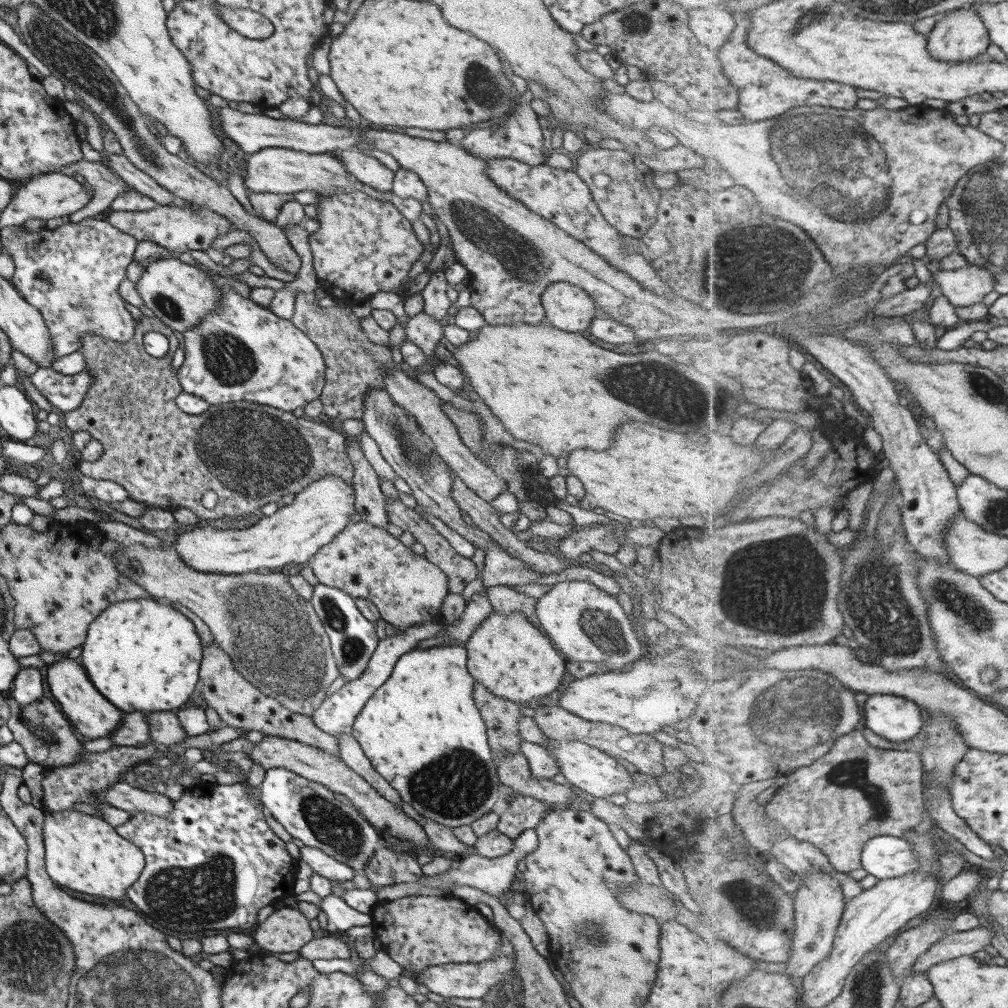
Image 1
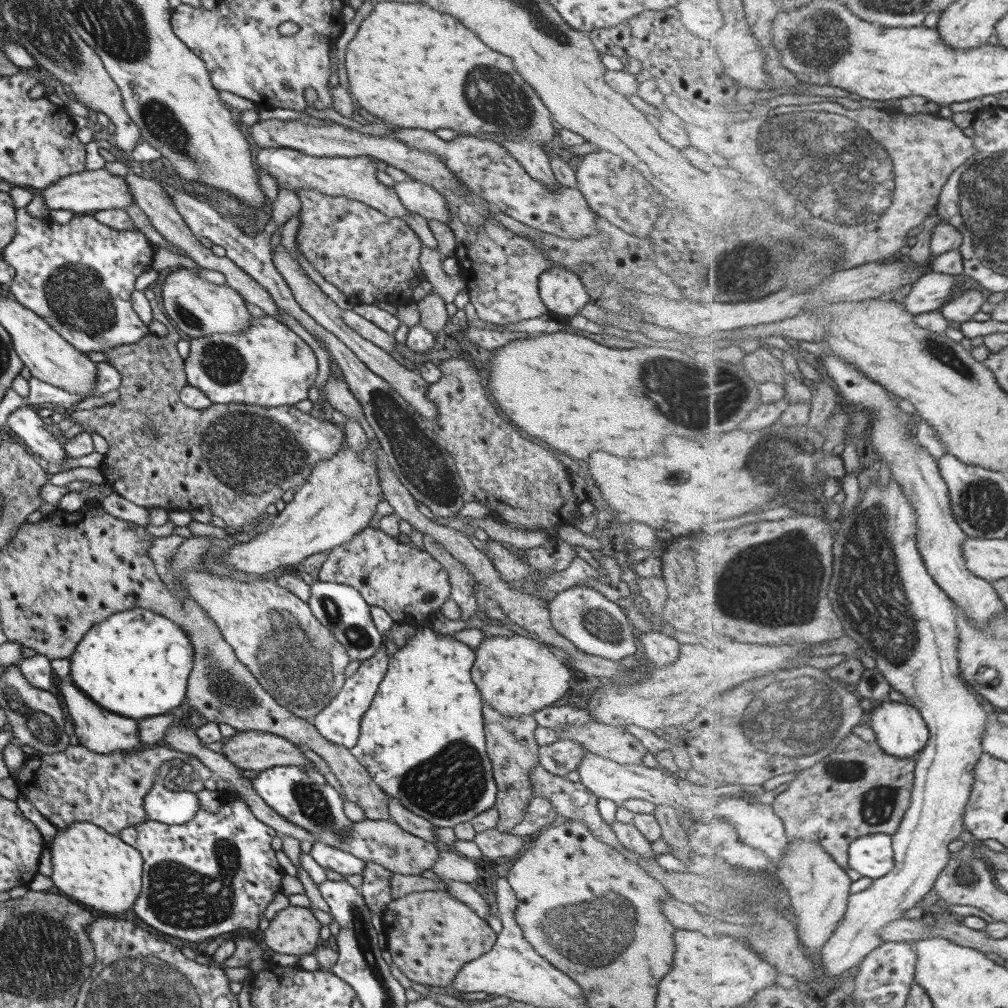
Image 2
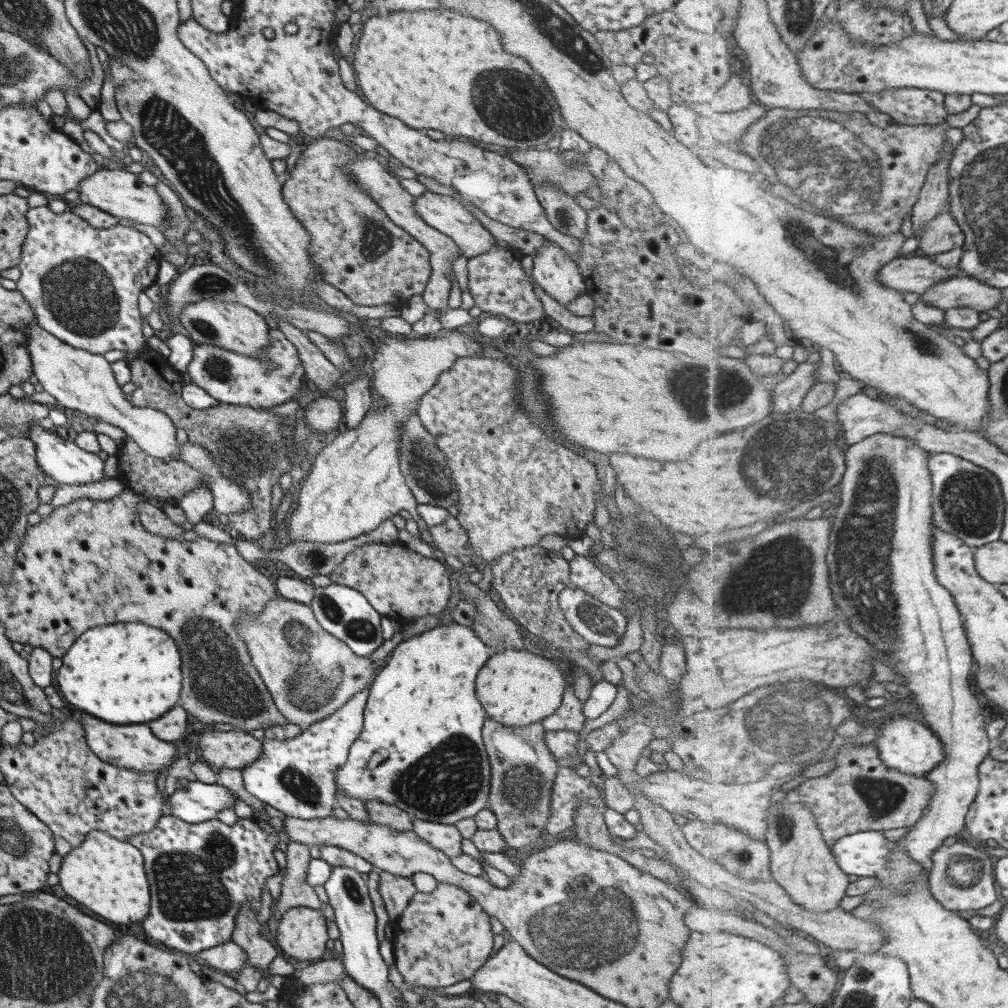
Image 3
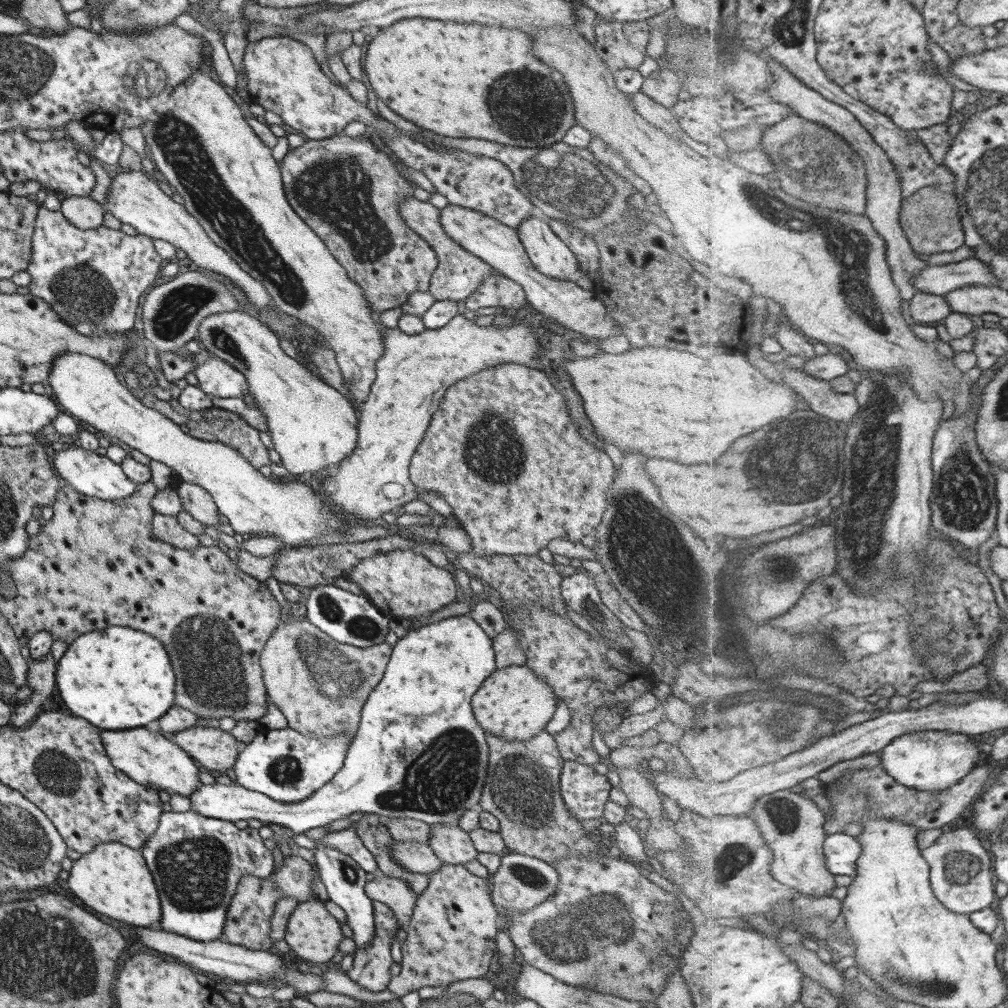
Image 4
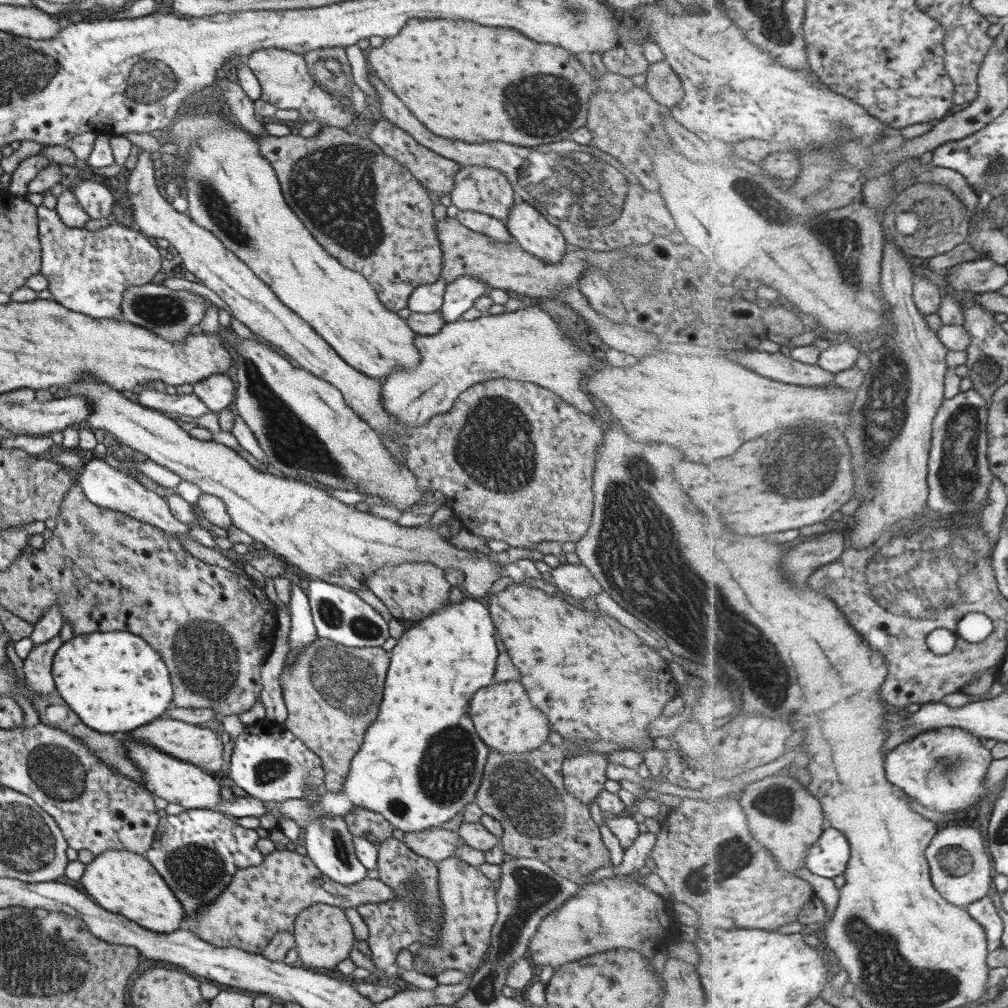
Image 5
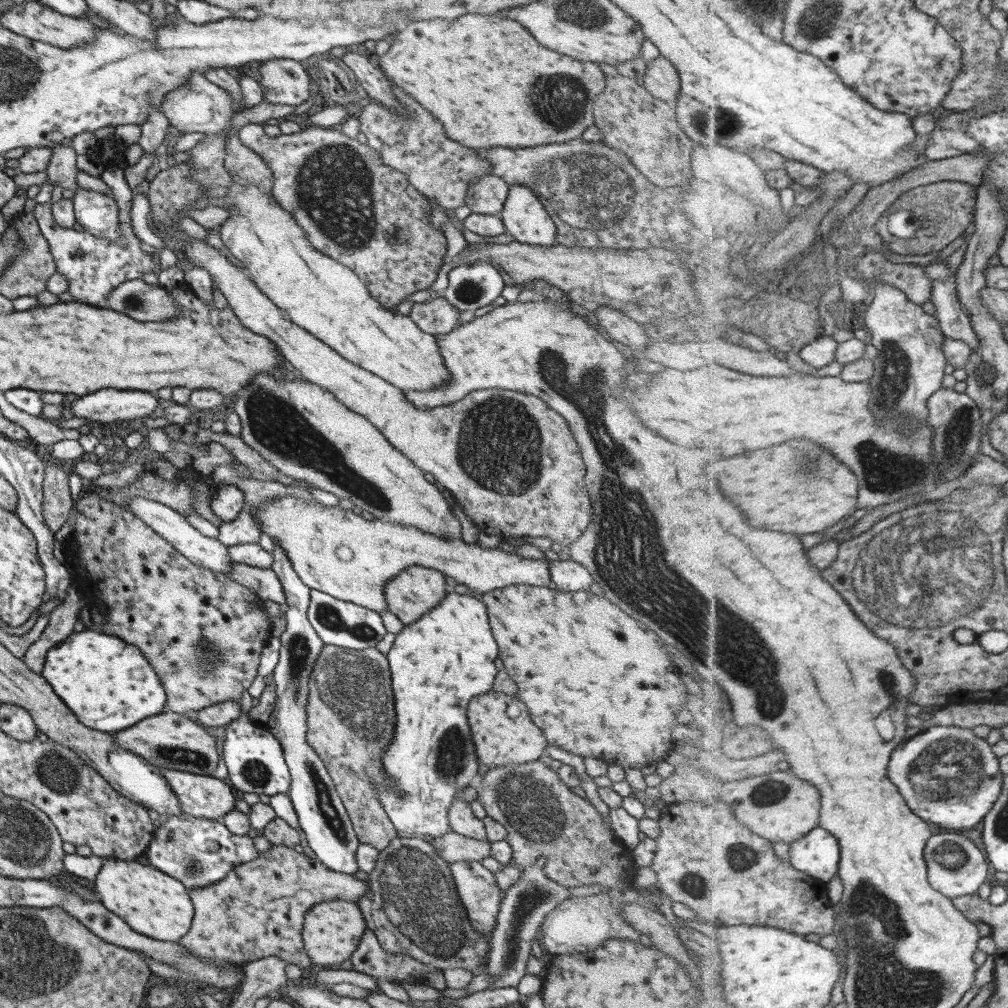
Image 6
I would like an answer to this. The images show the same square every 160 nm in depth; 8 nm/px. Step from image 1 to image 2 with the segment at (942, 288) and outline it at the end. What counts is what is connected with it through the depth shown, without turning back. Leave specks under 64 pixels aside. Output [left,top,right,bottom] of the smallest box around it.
[940,288,986,325]

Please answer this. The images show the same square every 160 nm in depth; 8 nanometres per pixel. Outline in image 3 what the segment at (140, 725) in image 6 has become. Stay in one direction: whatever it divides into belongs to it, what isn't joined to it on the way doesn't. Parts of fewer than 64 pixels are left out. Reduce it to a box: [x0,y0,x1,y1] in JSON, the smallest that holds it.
[196,730,262,771]

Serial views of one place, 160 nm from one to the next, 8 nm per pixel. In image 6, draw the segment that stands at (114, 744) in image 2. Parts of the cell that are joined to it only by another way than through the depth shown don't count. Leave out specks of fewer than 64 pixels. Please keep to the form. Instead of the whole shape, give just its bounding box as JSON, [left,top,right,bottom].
[161,768,235,820]

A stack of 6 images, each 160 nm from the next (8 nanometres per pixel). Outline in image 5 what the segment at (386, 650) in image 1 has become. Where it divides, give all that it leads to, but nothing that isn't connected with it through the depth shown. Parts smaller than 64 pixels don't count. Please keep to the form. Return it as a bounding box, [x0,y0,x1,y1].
[228,722,323,802]

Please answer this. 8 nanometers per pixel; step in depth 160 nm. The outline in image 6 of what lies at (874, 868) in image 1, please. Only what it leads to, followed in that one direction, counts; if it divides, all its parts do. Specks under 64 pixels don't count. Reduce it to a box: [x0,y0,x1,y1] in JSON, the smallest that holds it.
[788,826,842,883]

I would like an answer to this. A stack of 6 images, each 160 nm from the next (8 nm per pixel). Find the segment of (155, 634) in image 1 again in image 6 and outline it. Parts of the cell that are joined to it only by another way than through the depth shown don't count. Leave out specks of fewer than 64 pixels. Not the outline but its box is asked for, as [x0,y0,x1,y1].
[40,629,165,732]

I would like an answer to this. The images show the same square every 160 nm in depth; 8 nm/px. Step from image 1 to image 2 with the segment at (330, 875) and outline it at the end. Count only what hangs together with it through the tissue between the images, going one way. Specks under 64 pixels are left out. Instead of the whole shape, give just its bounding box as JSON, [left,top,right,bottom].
[309,841,365,876]

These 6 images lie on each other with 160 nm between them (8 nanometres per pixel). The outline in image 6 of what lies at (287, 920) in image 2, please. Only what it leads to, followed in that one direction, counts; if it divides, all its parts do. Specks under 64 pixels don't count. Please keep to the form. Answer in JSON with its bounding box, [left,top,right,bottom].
[302,900,366,968]

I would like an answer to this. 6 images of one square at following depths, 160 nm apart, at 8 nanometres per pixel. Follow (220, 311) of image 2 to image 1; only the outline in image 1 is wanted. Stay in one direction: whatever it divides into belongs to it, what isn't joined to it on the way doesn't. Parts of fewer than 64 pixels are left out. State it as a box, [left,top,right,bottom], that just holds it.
[134,258,220,333]

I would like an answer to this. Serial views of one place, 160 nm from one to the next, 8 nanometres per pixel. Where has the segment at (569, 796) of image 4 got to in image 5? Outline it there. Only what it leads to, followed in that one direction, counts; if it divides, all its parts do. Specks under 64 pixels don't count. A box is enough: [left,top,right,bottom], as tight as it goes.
[560,752,607,805]

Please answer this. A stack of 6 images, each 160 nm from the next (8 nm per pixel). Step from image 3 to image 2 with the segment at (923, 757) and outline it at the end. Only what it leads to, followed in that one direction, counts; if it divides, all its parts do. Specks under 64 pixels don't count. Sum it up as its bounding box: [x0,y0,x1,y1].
[871,700,930,758]

